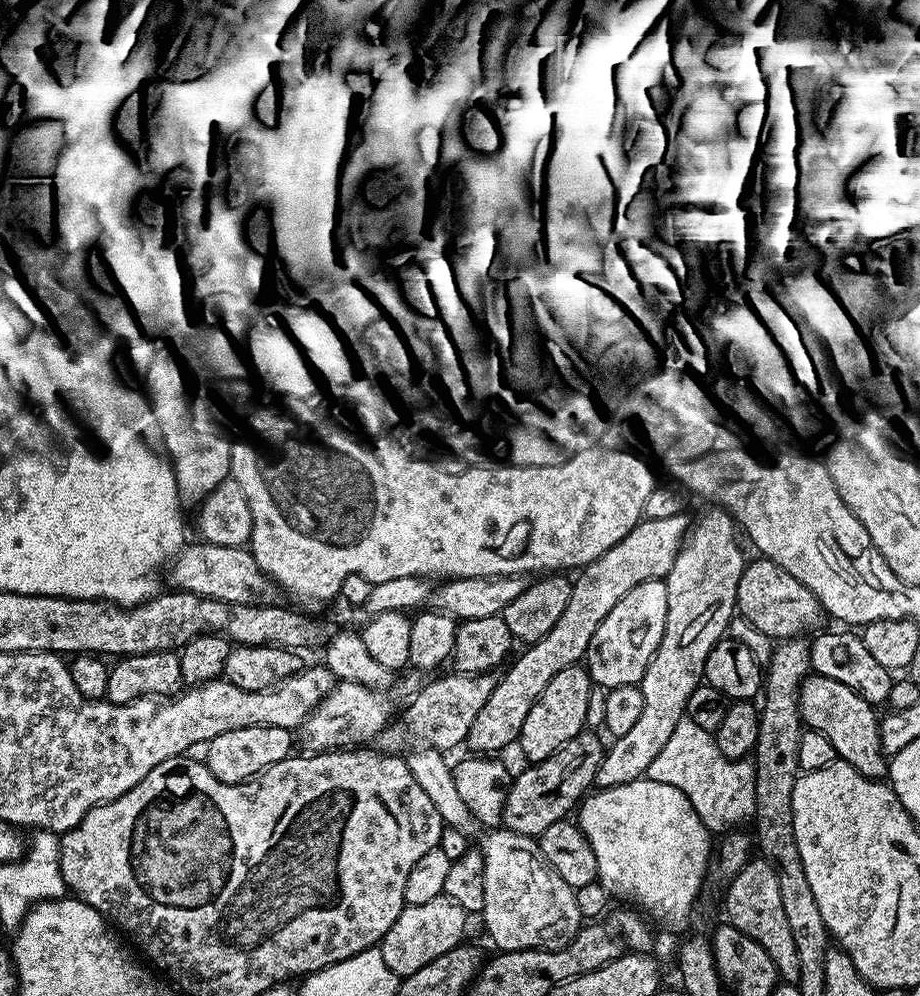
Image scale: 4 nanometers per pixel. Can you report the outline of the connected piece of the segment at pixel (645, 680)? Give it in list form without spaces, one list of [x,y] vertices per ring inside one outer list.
[[[708,506],[689,531],[684,545],[680,547],[678,558],[666,578],[668,585],[668,609],[666,610],[666,630],[662,634],[662,642],[658,642],[658,650],[654,658],[650,658],[650,666],[646,666],[646,674],[640,680],[638,687],[642,690],[642,714],[638,717],[637,724],[627,734],[615,737],[607,745],[602,762],[596,771],[597,789],[613,788],[614,786],[626,786],[626,782],[634,782],[647,777],[650,762],[658,758],[662,746],[674,734],[674,726],[678,726],[680,720],[685,719],[690,694],[704,680],[704,667],[710,650],[719,640],[725,639],[730,625],[737,611],[736,595],[738,594],[738,582],[744,573],[746,557],[736,541],[738,525],[723,508]]]

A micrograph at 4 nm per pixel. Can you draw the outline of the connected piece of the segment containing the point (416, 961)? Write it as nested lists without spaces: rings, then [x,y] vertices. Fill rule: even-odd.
[[[443,894],[430,898],[430,902],[422,902],[422,906],[405,906],[402,914],[398,914],[398,922],[386,930],[378,945],[382,958],[386,958],[386,966],[401,978],[414,974],[414,970],[422,970],[426,962],[434,962],[434,958],[446,954],[465,939],[464,920],[466,913],[462,906]]]

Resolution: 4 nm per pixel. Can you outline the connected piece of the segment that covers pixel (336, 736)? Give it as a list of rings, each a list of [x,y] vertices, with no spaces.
[[[341,680],[332,687],[330,694],[320,700],[316,710],[308,715],[298,729],[298,740],[305,744],[309,753],[330,752],[333,750],[348,750],[353,746],[364,746],[367,740],[372,740],[381,735],[384,729],[389,727],[392,711],[396,704],[388,697],[389,693],[384,690],[367,688],[358,682],[346,682]]]

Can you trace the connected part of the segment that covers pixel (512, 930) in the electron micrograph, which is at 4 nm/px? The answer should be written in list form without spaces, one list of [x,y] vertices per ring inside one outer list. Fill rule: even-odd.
[[[496,826],[484,840],[484,928],[502,952],[531,948],[559,948],[576,937],[582,917],[576,889],[570,887],[540,853],[539,843],[503,826]]]

